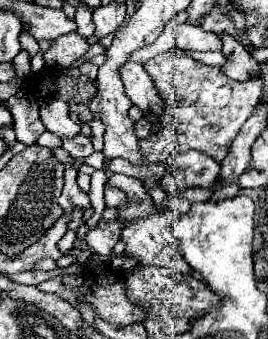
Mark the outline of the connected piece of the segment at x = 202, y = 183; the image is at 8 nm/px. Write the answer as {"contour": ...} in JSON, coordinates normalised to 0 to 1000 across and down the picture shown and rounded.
{"contour":[[[690,445],[668,457],[646,457],[608,475],[623,487],[616,534],[601,534],[601,552],[631,575],[668,575],[690,558],[735,558],[735,552],[795,552],[817,522],[817,481],[795,475],[795,463],[750,451],[750,445]]]}

